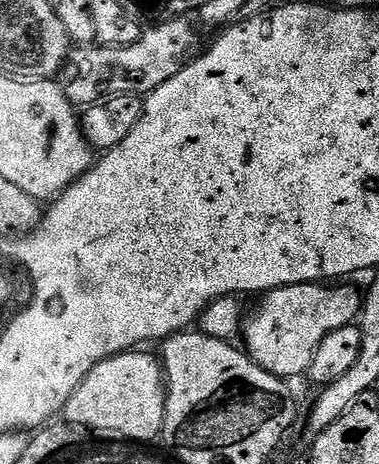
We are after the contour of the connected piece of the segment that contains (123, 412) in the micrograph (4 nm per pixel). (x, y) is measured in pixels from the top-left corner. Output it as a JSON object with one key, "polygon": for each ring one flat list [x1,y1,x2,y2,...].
{"polygon":[[130,350,99,362,85,375,75,394,71,394,63,416,68,423,82,424,93,434,110,432,125,440,153,440,156,436,158,439,165,427,165,374,160,359,148,356,145,350]]}

